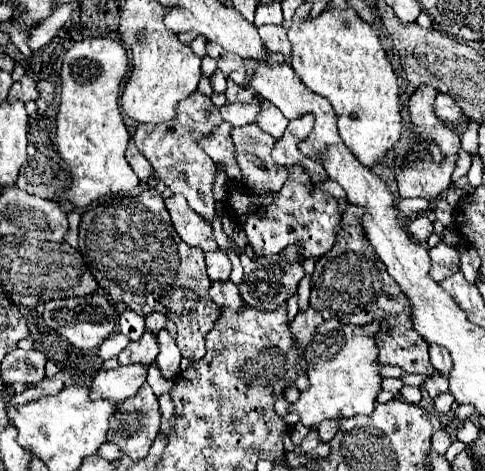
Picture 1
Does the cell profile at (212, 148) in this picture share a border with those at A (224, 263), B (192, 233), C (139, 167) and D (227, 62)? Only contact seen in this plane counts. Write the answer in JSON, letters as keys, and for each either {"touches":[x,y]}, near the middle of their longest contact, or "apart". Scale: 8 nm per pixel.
{"A":"apart","B":"apart","C":"apart","D":"apart"}

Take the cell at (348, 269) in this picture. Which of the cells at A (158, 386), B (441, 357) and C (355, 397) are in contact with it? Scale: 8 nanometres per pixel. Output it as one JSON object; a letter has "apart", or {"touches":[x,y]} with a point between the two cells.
{"A":"apart","B":{"touches":[430,361]},"C":{"touches":[362,325]}}

